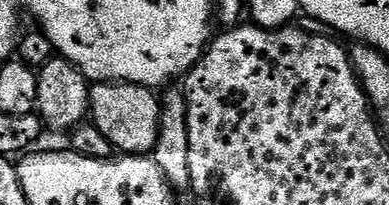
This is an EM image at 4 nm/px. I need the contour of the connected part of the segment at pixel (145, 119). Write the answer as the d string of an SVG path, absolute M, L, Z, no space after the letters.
M102 82L91 87L88 95L90 107L90 122L110 140L113 151L124 156L148 156L156 146L158 140L158 128L160 127L160 107L162 105L159 97L155 98L153 91L147 86L136 86L132 82Z

